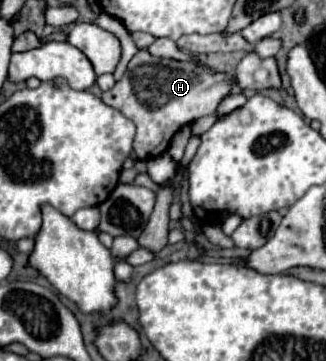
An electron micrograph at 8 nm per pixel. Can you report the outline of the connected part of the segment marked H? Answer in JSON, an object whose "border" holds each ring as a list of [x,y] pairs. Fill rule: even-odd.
{"border":[[[141,49],[129,63],[121,81],[113,89],[103,93],[103,101],[121,111],[137,127],[133,141],[133,151],[137,159],[145,161],[147,157],[157,157],[167,151],[171,137],[187,123],[193,123],[199,117],[211,115],[223,97],[229,95],[231,77],[217,73],[211,67],[197,65],[195,61],[179,63],[171,59],[159,59],[149,55],[147,49]]]}

